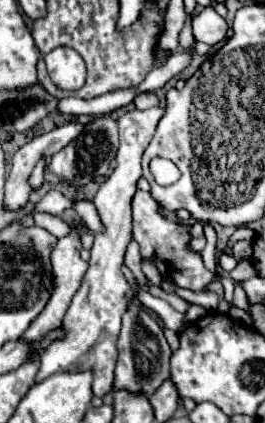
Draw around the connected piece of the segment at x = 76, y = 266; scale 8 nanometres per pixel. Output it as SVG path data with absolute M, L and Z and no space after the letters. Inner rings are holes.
M74 227L74 231L72 231L70 235L66 235L64 239L58 239L56 247L54 247L52 253L50 253L50 265L52 265L52 295L50 295L46 307L42 309L42 313L40 313L40 315L30 323L30 327L24 331L22 339L28 341L28 343L36 343L36 341L40 341L46 333L50 333L50 331L54 331L54 329L60 327L62 315L66 313L66 307L70 307L70 299L72 299L74 293L78 291L78 283L82 281L82 275L84 275L86 269L88 269L88 263L80 259L80 249L82 249L80 239L78 239L78 233L80 233L80 231L88 231L88 229L84 229L84 227Z

